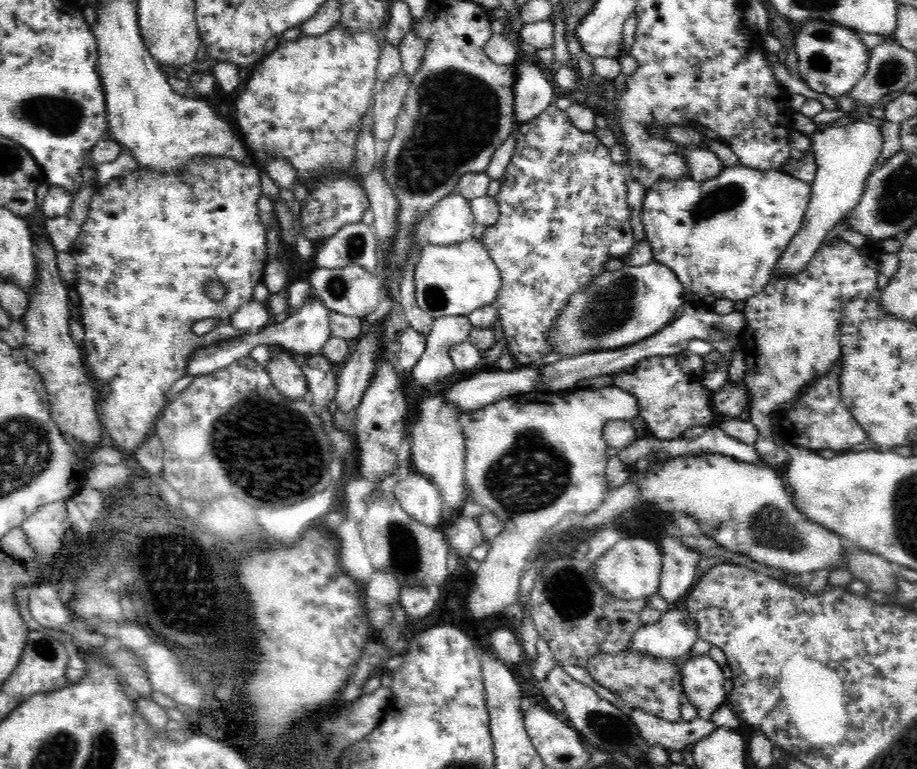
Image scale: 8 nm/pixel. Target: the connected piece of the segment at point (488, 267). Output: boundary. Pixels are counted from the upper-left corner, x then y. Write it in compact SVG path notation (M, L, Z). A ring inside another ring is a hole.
M472 238L453 245L425 244L420 253L420 260L415 266L416 300L420 308L435 319L445 316L466 315L477 308L494 304L502 277L500 269L490 257L486 245L481 239Z

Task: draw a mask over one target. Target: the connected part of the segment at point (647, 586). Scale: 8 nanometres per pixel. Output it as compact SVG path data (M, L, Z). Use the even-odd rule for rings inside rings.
M622 536L594 563L594 580L612 597L634 601L658 593L662 568L663 554L658 544L646 538Z

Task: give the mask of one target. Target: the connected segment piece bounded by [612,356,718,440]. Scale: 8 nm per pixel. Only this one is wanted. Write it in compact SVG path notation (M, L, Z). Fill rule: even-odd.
M676 356L651 357L634 366L630 374L612 375L613 384L627 390L638 399L640 415L648 434L660 440L674 440L693 426L710 427L718 419L712 406L712 391L706 389L700 376L688 376L676 361Z

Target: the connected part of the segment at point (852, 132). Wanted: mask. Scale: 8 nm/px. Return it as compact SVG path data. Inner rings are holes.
M868 122L849 123L840 127L828 127L810 134L811 148L816 161L816 178L810 184L812 194L808 202L806 217L788 248L772 268L772 277L787 277L798 274L816 251L821 242L837 228L853 209L860 204L866 188L866 178L870 176L876 159L881 156L884 136L880 126Z

